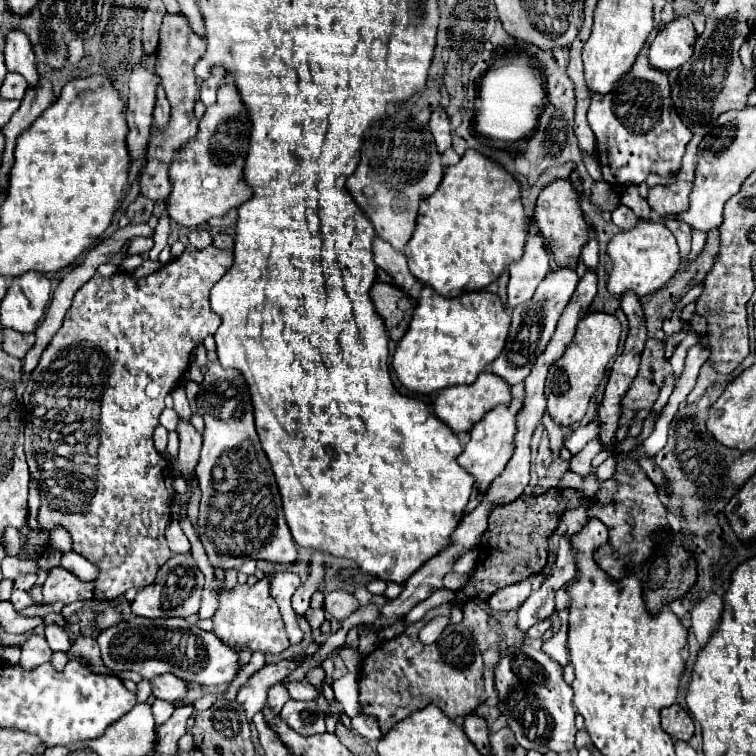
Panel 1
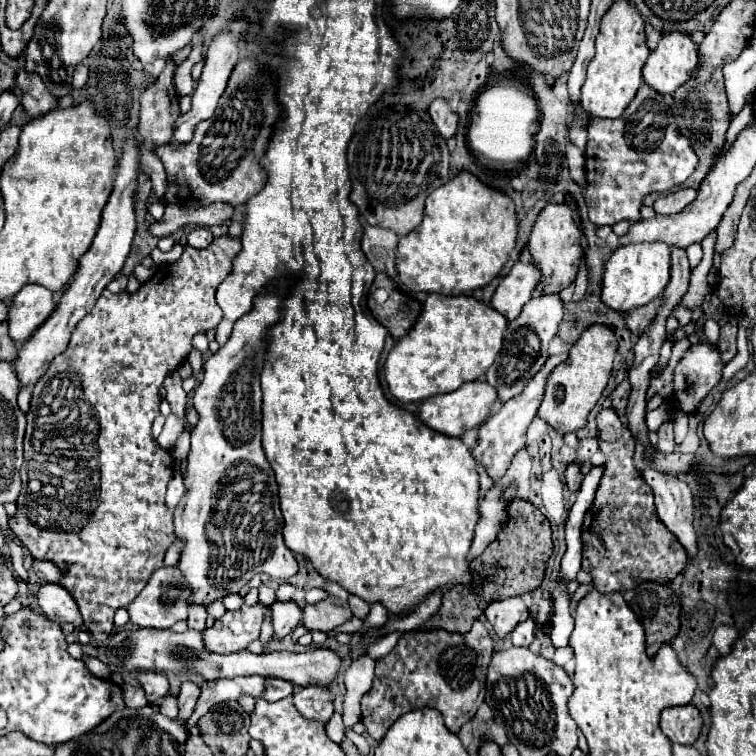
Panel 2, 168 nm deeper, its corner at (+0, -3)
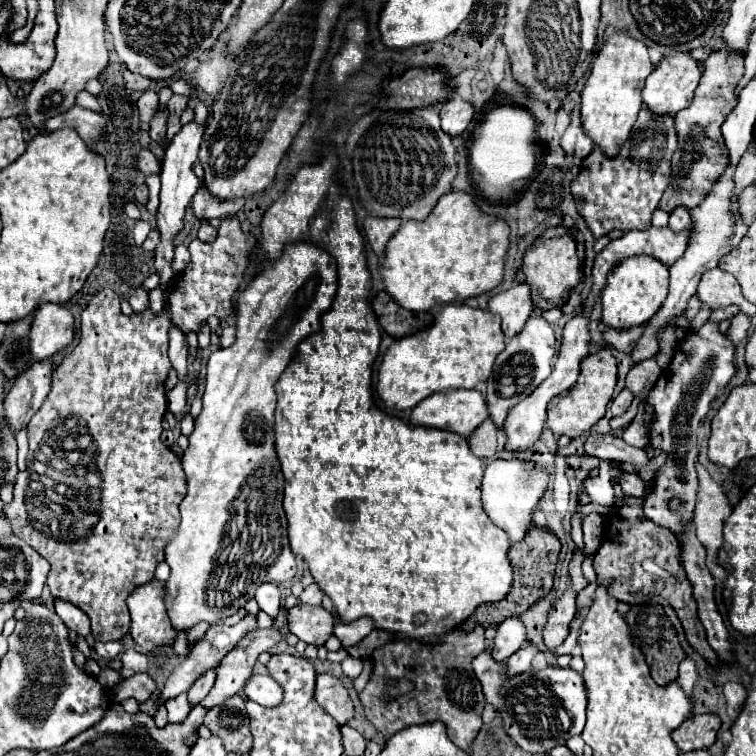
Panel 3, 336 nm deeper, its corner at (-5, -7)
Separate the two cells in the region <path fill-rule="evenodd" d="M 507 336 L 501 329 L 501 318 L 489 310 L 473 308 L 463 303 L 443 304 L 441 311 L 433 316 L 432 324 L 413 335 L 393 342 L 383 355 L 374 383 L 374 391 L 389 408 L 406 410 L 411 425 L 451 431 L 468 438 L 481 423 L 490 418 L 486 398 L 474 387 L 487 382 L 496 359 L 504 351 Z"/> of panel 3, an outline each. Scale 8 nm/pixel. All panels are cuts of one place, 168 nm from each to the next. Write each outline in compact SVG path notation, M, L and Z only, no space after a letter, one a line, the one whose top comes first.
M463 303L443 304L429 327L395 340L388 348L380 364L374 391L389 408L410 411L434 393L475 389L479 383L488 381L506 342L501 318L496 314Z
M456 389L449 392L434 393L423 399L419 405L409 411L408 420L411 425L451 431L461 437L468 438L481 423L490 418L486 398L476 389Z

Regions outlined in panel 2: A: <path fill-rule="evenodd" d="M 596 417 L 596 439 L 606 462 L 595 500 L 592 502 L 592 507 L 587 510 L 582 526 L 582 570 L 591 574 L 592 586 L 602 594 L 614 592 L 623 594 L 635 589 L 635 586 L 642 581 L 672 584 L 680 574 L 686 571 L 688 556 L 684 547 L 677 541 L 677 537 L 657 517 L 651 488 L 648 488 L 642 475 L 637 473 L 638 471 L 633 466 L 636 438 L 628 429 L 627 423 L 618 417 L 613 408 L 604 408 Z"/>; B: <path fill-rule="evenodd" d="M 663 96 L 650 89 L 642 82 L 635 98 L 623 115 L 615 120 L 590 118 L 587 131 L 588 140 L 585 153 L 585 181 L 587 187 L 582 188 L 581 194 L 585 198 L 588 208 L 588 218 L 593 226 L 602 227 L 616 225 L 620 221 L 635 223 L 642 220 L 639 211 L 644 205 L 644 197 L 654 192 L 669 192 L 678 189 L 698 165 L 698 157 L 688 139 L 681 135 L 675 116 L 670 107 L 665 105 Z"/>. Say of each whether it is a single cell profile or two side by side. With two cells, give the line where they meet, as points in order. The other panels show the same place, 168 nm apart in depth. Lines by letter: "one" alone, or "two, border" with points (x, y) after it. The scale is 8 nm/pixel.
A: one
B: one

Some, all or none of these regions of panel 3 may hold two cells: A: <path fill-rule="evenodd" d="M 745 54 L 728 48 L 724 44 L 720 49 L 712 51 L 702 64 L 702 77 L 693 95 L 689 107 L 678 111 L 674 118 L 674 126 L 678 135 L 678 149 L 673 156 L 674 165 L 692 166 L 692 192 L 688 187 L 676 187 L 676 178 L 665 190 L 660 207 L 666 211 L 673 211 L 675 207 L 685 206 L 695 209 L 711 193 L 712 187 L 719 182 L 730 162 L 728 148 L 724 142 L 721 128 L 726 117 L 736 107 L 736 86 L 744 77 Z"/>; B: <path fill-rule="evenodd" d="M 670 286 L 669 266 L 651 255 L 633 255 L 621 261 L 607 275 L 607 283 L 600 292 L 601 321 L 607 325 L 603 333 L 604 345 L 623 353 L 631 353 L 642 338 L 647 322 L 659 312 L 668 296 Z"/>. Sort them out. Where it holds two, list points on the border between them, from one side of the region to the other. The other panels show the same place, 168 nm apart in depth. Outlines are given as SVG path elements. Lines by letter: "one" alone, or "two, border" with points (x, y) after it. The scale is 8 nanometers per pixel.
A: one
B: two, border (646, 324), (635, 324), (627, 328), (607, 327)

